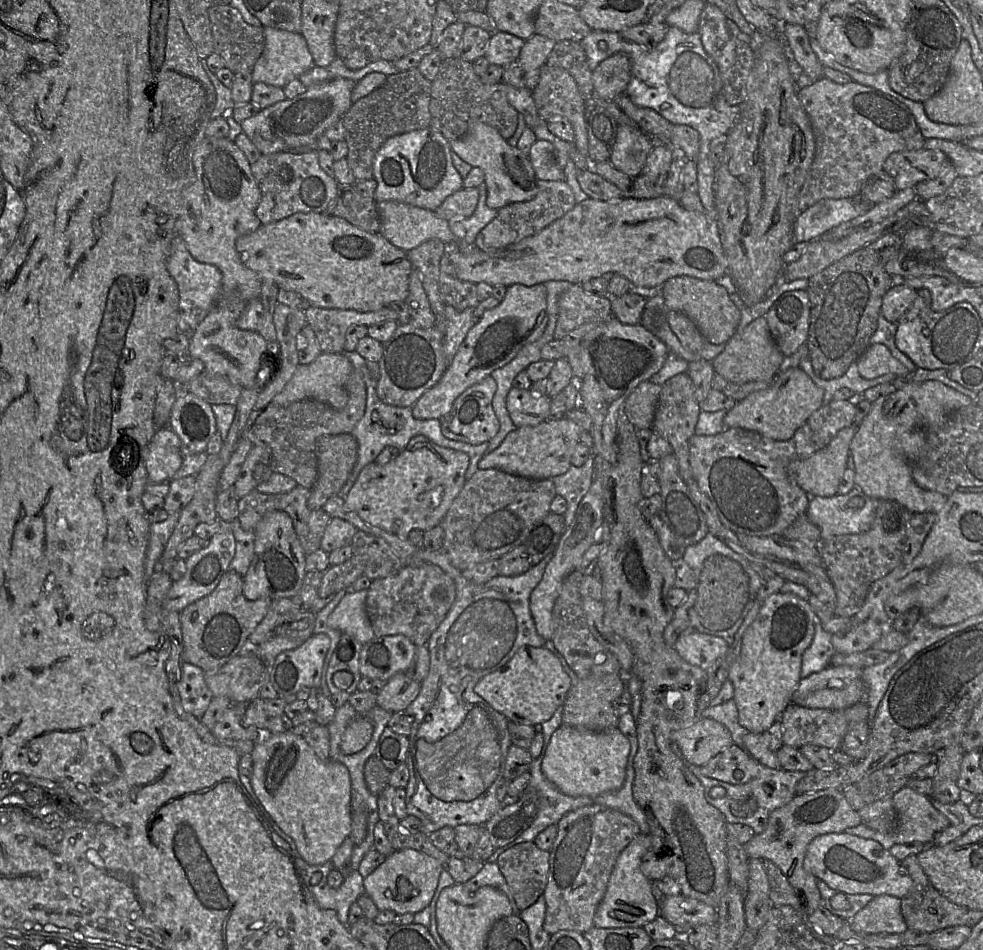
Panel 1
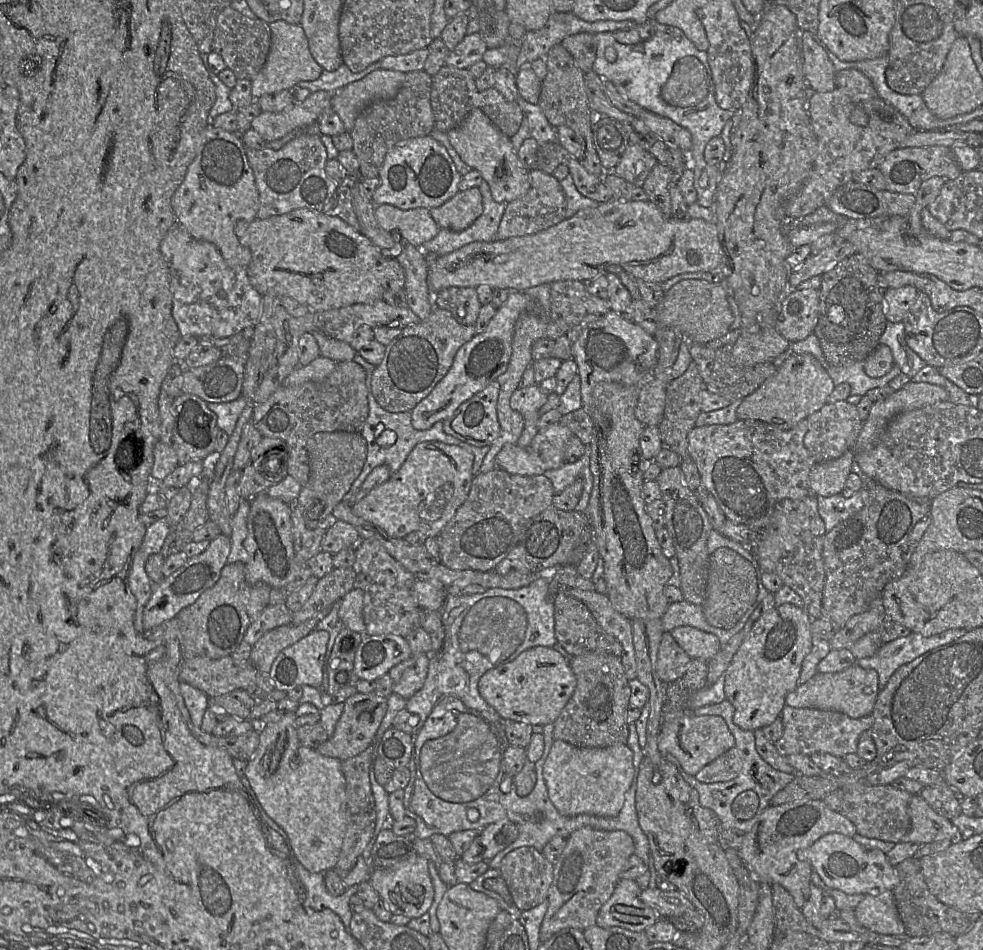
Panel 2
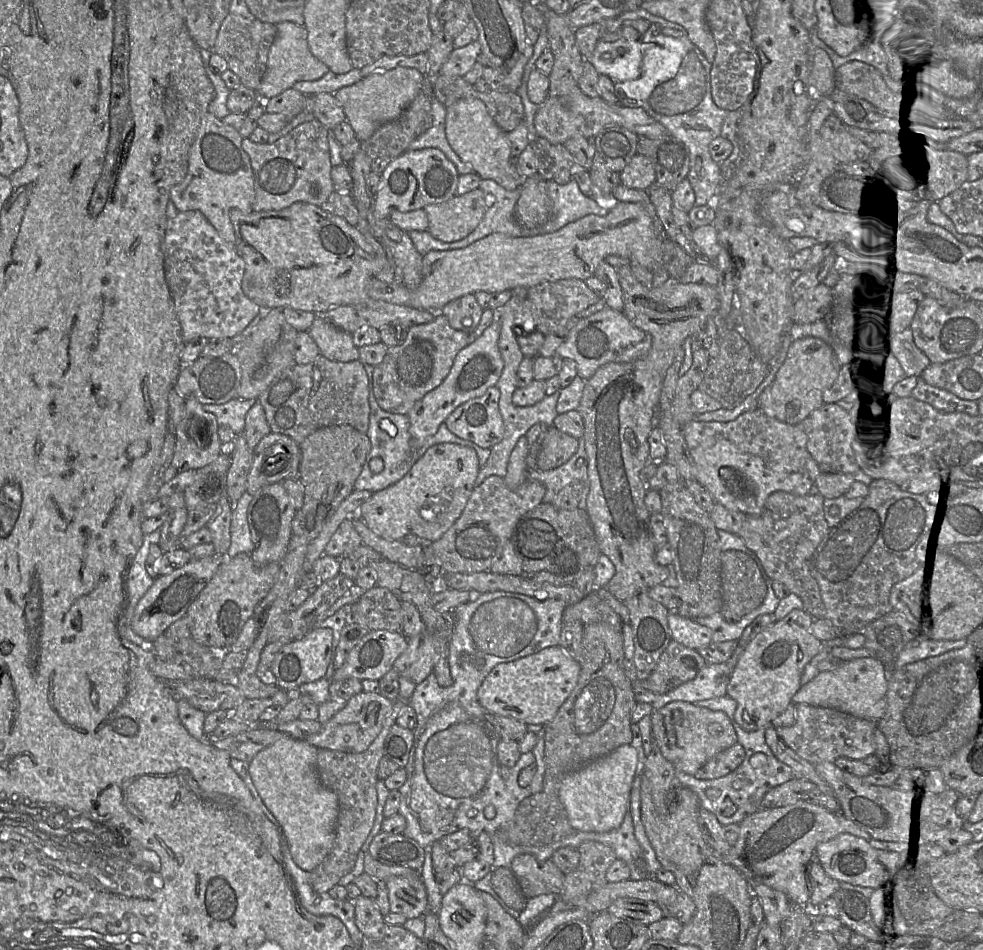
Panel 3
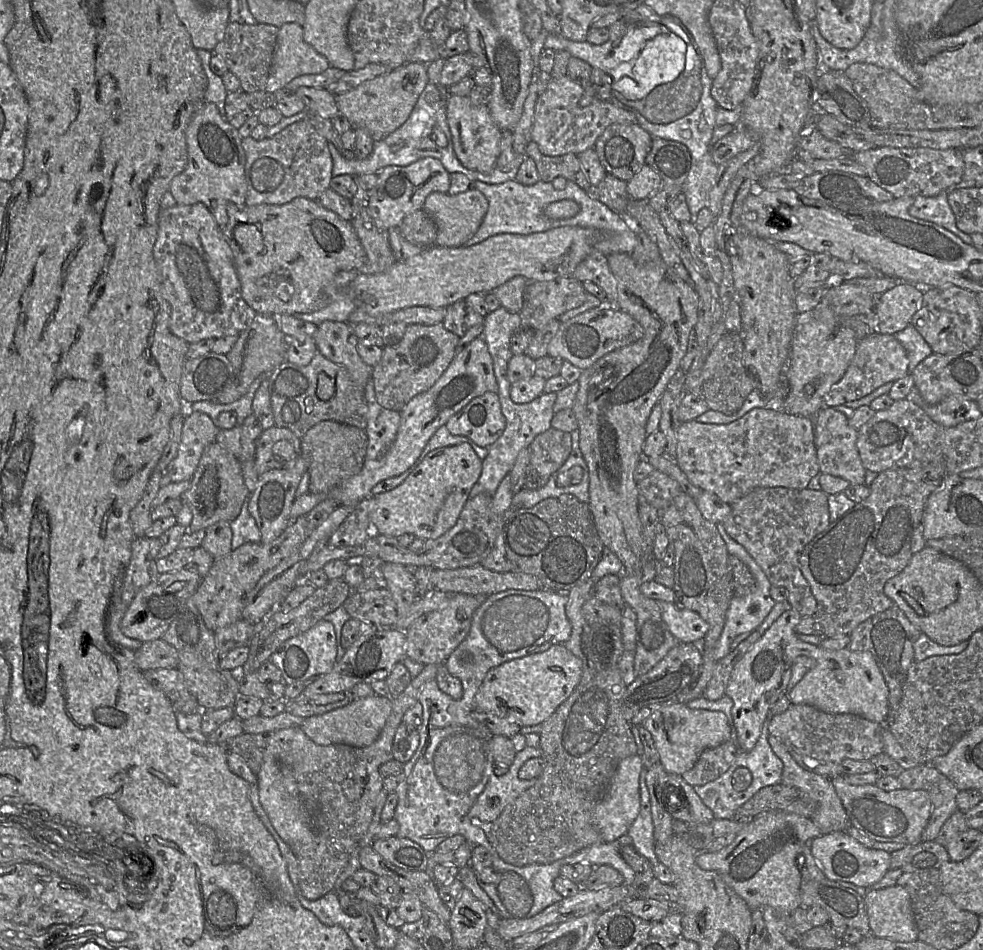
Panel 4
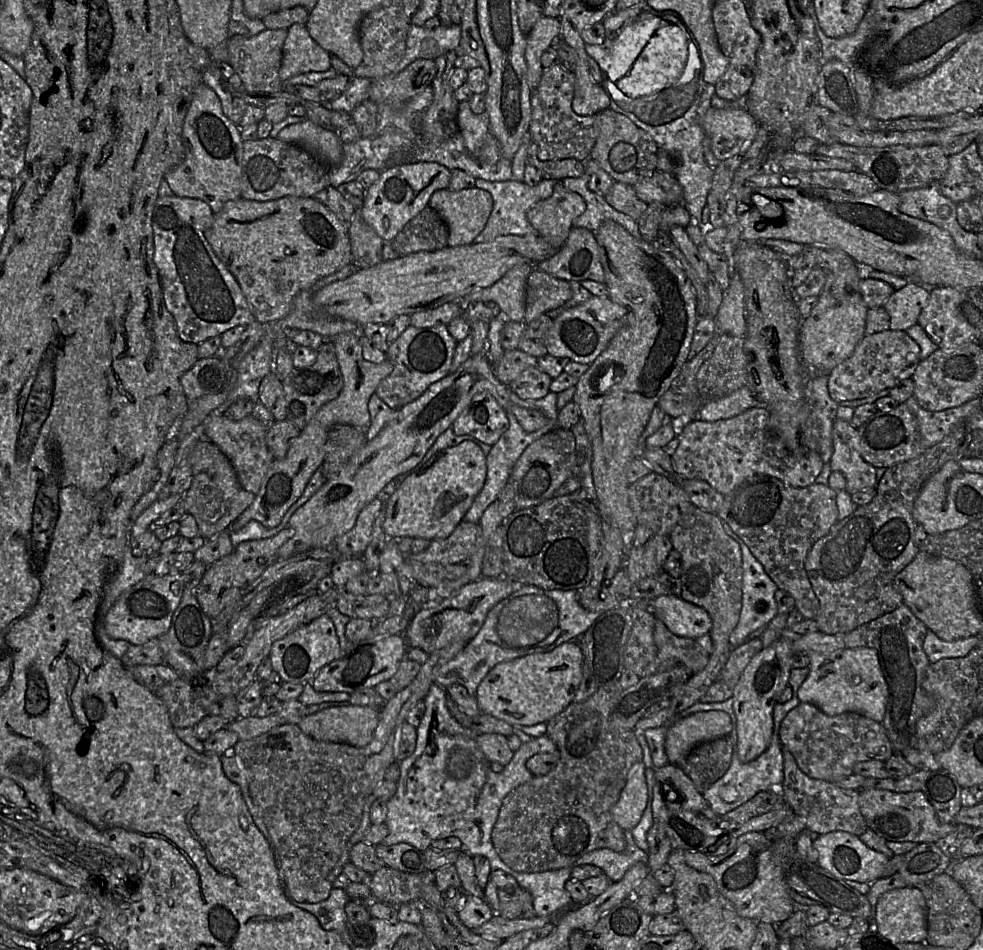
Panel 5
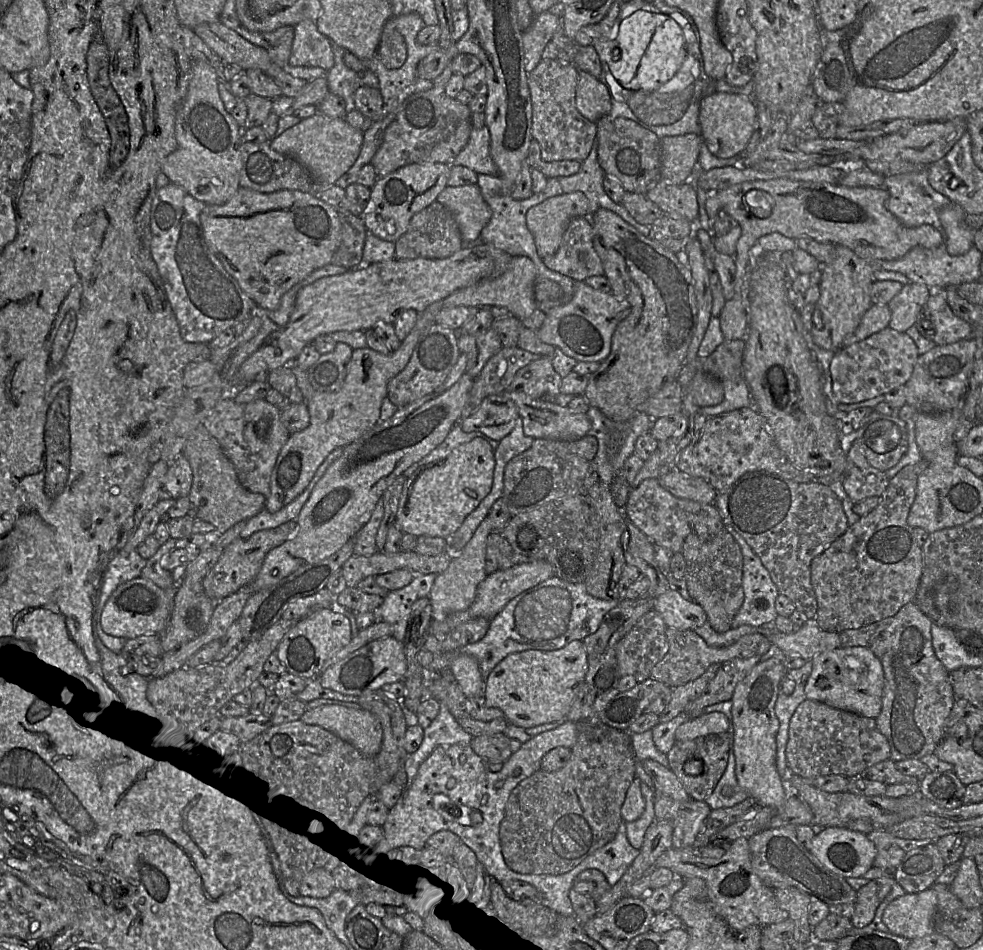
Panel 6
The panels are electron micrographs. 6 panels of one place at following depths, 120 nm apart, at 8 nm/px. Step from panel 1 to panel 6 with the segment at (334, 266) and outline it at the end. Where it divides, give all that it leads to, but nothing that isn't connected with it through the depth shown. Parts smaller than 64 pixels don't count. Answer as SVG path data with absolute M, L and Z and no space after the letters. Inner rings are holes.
M239 187L222 205L207 204L200 221L204 237L212 253L224 269L238 282L254 301L257 309L276 310L282 296L313 271L331 263L341 241L341 222L338 212L311 192L279 190L261 193Z

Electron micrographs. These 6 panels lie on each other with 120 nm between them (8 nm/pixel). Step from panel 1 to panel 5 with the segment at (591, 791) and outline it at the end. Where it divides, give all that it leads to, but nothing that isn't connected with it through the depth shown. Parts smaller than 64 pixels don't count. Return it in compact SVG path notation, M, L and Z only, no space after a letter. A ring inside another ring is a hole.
M643 761L629 770L625 787L611 809L614 821L623 829L633 829L641 820L647 806L648 794Z

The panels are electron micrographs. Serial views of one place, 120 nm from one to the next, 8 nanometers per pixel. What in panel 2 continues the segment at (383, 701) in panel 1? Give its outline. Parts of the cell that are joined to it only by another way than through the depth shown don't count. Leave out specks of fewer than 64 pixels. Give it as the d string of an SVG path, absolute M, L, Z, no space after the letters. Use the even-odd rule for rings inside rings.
M412 654L389 671L392 679L392 691L404 699L410 699L419 691L428 675L430 654Z

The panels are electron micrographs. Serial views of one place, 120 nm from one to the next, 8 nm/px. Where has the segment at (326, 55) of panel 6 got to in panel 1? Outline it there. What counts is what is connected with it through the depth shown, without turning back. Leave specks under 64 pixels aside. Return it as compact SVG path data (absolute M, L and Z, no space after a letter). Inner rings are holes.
M264 27L264 50L252 68L252 82L283 88L315 66L301 33Z

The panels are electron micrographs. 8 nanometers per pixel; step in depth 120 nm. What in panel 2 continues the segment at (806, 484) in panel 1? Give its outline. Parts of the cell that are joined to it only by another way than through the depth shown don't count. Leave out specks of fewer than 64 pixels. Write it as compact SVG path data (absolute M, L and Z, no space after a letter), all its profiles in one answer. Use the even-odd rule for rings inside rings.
M849 449L837 459L816 463L809 474L811 493L823 497L841 494L851 473L854 455L854 450Z

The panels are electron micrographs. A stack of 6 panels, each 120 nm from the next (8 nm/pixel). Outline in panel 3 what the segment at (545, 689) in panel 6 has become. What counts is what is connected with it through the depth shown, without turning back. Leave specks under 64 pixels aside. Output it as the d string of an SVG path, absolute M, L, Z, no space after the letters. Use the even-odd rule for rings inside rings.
M560 645L534 654L497 664L485 677L477 695L482 707L490 713L510 717L525 724L547 724L567 700L580 675L580 664Z

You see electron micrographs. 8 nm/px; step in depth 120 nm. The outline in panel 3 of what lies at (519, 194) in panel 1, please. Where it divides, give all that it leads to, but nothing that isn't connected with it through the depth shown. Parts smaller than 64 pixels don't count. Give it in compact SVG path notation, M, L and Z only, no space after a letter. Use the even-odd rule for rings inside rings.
M462 98L446 108L445 134L452 150L482 179L491 179L506 190L521 186L523 177L511 159L507 133L491 118L485 104L476 98Z

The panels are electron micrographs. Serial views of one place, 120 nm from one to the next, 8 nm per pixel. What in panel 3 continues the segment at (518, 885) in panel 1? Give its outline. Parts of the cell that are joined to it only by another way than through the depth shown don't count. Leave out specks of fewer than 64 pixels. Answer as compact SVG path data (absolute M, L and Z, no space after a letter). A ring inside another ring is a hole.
M520 854L513 859L510 869L527 899L543 894L559 896L563 890L565 874L551 859L538 861L530 854Z

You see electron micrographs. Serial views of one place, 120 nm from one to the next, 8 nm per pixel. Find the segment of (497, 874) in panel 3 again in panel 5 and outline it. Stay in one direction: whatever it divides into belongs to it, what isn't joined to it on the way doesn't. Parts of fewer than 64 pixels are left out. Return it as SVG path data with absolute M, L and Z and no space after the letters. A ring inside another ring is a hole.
M521 886L514 890L498 889L499 912L506 919L531 919L536 917L533 898L530 892Z

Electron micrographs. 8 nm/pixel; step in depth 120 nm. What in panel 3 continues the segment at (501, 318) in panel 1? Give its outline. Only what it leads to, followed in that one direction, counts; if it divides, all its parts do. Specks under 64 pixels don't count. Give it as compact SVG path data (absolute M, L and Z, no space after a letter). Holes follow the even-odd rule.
M493 319L490 326L480 336L458 352L443 382L425 394L408 412L409 433L413 449L420 448L428 437L433 436L439 426L459 405L482 396L488 388L496 385L504 367L498 347L500 330L500 322L498 319Z

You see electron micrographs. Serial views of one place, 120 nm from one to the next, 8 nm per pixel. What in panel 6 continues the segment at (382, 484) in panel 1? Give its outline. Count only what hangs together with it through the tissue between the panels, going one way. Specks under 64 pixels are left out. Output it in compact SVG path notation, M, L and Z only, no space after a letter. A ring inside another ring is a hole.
M474 438L454 448L447 455L417 468L406 480L398 502L395 526L404 534L416 537L431 536L449 538L464 519L490 492L495 467L494 450L482 438Z

